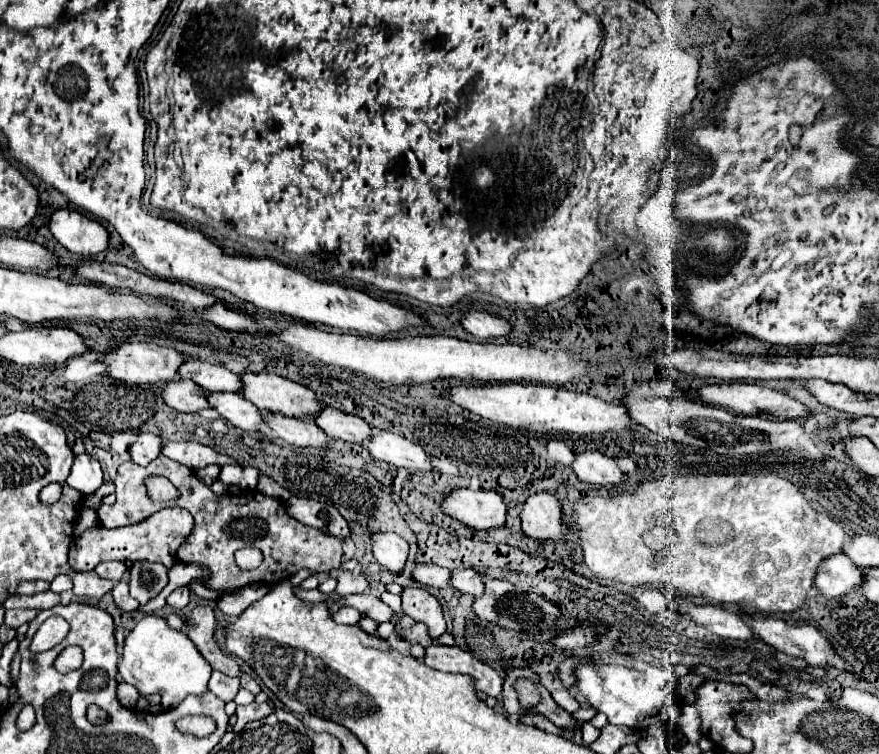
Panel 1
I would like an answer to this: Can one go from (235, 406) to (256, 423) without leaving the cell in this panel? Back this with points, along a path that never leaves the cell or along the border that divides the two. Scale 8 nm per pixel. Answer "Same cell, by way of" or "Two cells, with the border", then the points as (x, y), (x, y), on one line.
Same cell, by way of (248, 423)

